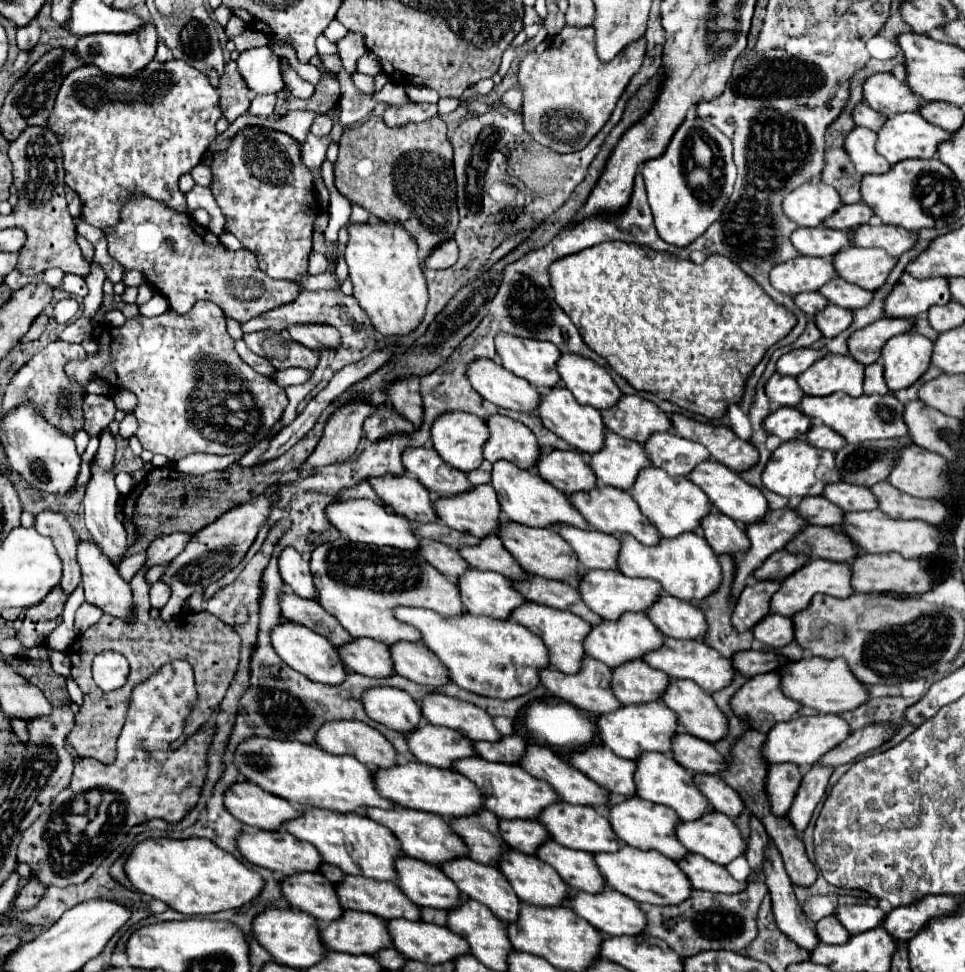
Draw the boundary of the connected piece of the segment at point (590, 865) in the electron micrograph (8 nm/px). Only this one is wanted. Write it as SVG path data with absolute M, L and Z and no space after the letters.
M550 840L536 856L550 864L572 890L588 894L600 894L606 890L606 880L602 880L604 876L600 874L592 854L566 848L556 840Z

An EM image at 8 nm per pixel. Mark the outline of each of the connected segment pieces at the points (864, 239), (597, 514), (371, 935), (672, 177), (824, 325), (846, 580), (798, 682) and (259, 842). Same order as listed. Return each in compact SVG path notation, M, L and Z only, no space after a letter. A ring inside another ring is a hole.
M866 224L854 230L856 246L862 246L862 248L878 246L878 248L884 248L888 254L894 254L894 258L914 248L916 240L918 240L916 232L910 232L898 226L888 226L888 224L876 224L876 226Z
M598 486L598 490L592 490L592 492L582 492L582 494L572 494L570 496L570 502L574 504L574 508L590 522L590 526L598 532L604 532L604 534L618 534L618 536L624 536L624 534L630 534L634 536L638 542L646 544L646 546L656 546L660 542L660 532L654 528L654 524L640 512L636 500L628 494L628 492L622 492L618 488L610 488L610 486Z
M346 910L340 920L330 922L322 930L322 940L328 950L346 954L374 956L384 948L392 948L388 922L356 910Z
M700 118L686 120L678 128L678 132L674 134L670 148L666 148L666 152L660 158L654 158L654 160L650 160L642 166L642 176L644 176L644 182L646 182L648 204L652 208L652 216L654 216L658 236L668 244L684 248L684 246L692 244L696 238L700 238L708 230L708 226L722 216L722 210L724 210L724 206L726 206L726 202L732 194L732 186L734 186L734 180L736 180L736 166L734 166L734 160L732 160L732 142L716 126L710 126L710 122L702 122ZM692 130L702 130L708 138L712 138L720 146L720 154L722 154L722 160L724 160L722 194L716 200L710 200L710 202L700 202L692 194L692 190L686 182L686 176L684 176L684 170L682 170L682 148L684 148L686 138L690 136Z
M830 304L822 314L816 316L816 324L826 338L834 338L852 324L852 310Z
M814 558L810 560L806 566L802 566L800 570L796 570L794 574L790 574L790 578L786 578L778 590L778 594L774 594L774 602L770 612L772 614L782 614L782 616L794 616L802 610L806 610L812 602L814 594L828 594L834 598L848 598L850 594L854 594L852 584L852 568L850 564L844 562L832 562L832 560L822 560L822 558Z
M804 658L800 662L790 662L782 668L782 692L800 702L802 706L816 708L818 712L832 712L832 714L842 714L848 710L854 710L868 702L870 694L866 686L850 672L846 660L836 658L836 660L826 660L826 658Z
M258 830L256 834L252 832L242 832L238 836L238 850L242 852L242 856L262 868L268 868L280 876L290 876L290 874L302 874L302 872L318 872L320 866L324 864L320 852L310 846L308 842L298 840L296 836L288 834L286 830L280 832L266 832L266 830Z

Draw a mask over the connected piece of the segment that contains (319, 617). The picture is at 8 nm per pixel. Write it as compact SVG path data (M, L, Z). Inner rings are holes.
M290 592L280 596L280 608L286 620L302 624L316 634L322 634L334 644L334 648L340 648L352 640L352 636L340 626L340 622L314 600L304 600Z

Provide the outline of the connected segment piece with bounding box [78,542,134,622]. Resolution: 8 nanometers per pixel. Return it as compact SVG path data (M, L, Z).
M80 542L78 544L78 562L82 568L82 586L86 592L86 602L98 606L104 614L110 614L114 618L120 618L124 622L132 622L134 618L134 600L132 600L132 588L130 584L102 558L102 552L90 544L90 542Z

